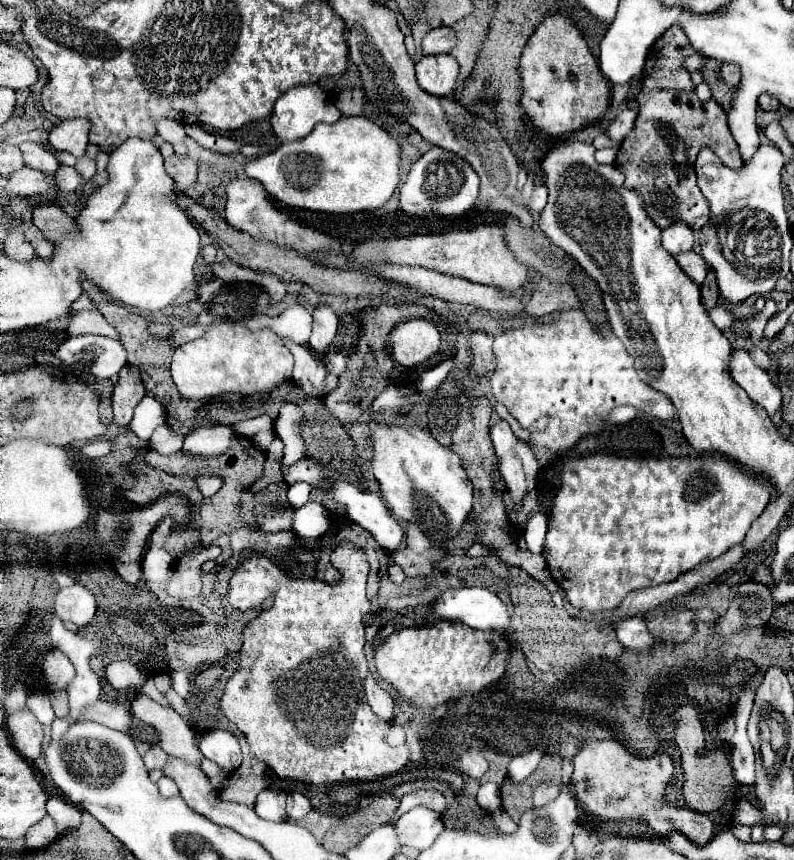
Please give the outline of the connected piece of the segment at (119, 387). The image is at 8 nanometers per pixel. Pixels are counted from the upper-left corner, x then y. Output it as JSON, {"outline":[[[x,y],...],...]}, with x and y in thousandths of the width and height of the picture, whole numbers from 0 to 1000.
{"outline":[[[159,424],[151,431],[151,441],[144,448],[144,492],[141,497],[161,497],[166,490],[169,473],[184,459],[179,438],[171,427]]]}

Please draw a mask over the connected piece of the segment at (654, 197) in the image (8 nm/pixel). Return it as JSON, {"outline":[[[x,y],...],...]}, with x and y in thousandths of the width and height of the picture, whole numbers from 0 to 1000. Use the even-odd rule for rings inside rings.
{"outline":[[[821,103],[804,110],[801,145],[783,164],[773,192],[781,201],[786,201],[786,215],[809,229],[816,252],[831,266],[854,257],[869,262],[872,266],[884,266],[889,257],[894,257],[892,234],[877,215],[874,201],[877,180],[889,169],[909,185],[912,192],[919,192],[922,197],[932,197],[937,190],[917,150],[914,131],[899,115],[887,120],[879,117],[874,106],[864,108],[859,103]],[[897,145],[899,155],[894,155]]]}

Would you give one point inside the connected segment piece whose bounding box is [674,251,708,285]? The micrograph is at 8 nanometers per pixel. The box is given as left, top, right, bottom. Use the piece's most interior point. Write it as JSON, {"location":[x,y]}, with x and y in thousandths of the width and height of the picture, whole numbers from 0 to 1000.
{"location":[870,306]}

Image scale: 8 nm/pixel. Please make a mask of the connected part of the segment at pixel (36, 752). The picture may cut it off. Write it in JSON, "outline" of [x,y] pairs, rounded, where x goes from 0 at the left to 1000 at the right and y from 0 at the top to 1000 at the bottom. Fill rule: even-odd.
{"outline":[[[25,824],[10,834],[10,848],[18,859],[18,869],[25,878],[43,885],[50,880],[53,862],[55,862],[55,845],[48,841],[38,824]]]}

